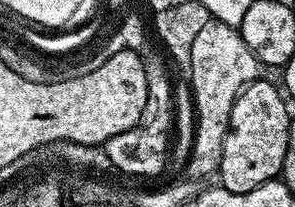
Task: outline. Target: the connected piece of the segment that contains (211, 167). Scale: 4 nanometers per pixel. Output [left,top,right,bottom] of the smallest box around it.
[186,21,262,181]

